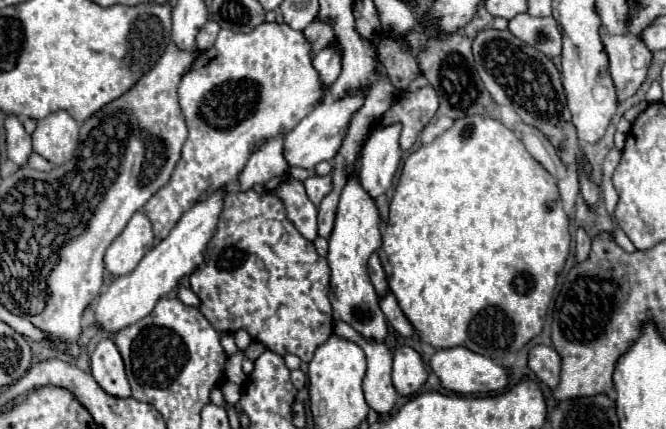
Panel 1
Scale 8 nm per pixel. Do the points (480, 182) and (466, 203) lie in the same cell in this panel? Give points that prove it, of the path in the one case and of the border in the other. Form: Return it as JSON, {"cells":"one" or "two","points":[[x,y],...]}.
{"cells":"one","points":[[473,193]]}

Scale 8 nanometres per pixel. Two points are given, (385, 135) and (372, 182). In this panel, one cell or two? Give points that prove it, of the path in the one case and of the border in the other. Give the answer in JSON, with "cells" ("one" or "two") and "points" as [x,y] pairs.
{"cells":"one","points":[[374,158]]}

